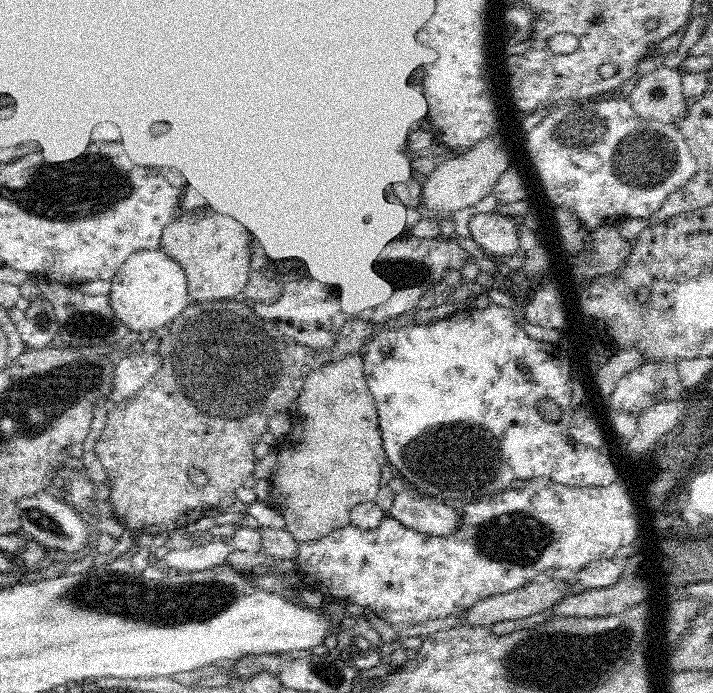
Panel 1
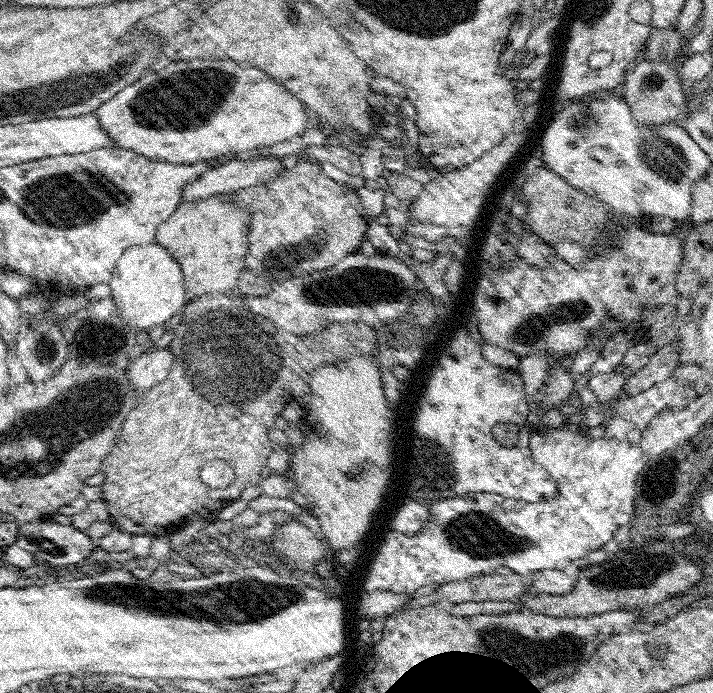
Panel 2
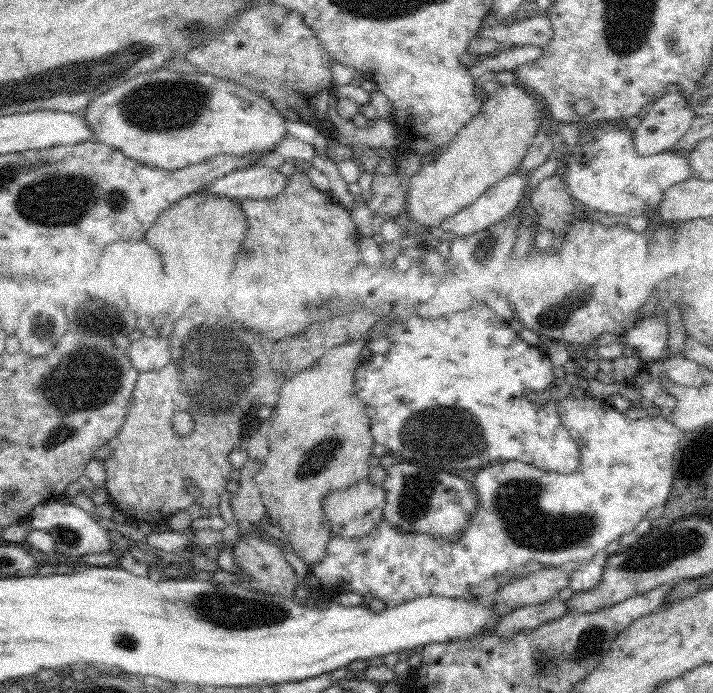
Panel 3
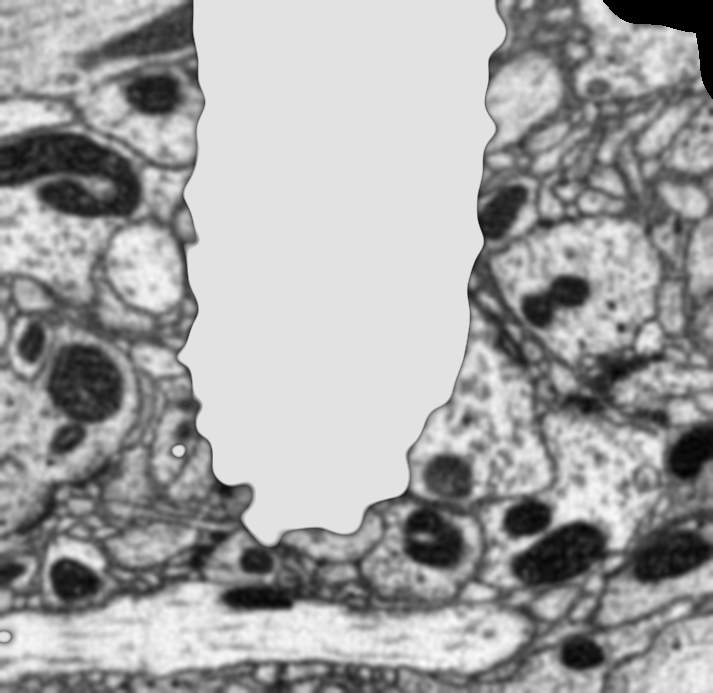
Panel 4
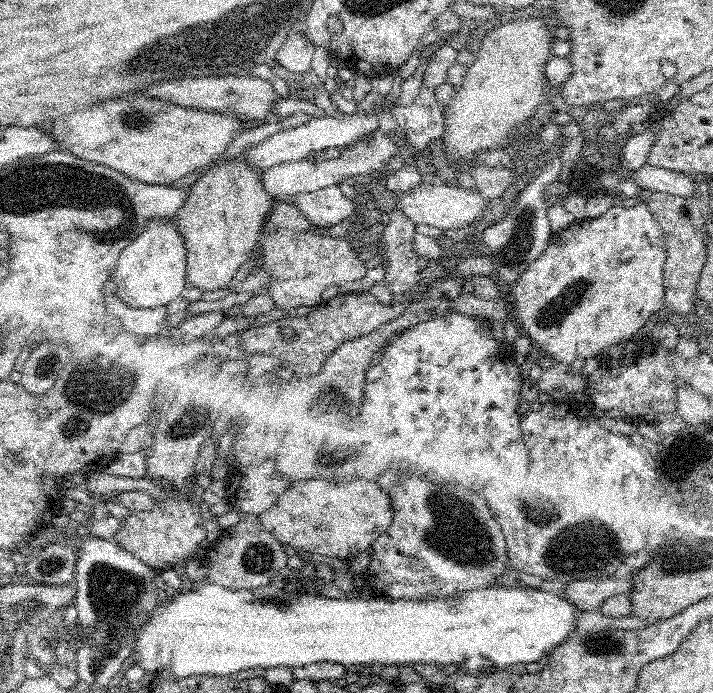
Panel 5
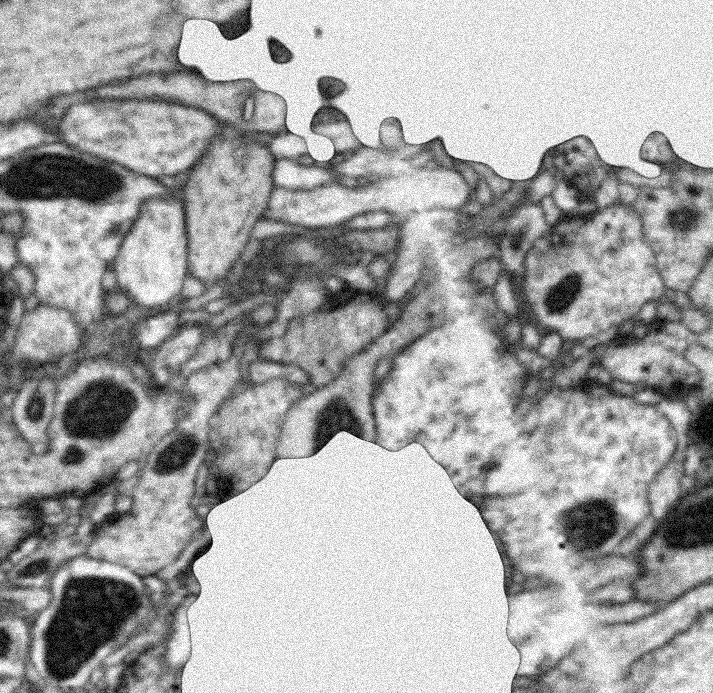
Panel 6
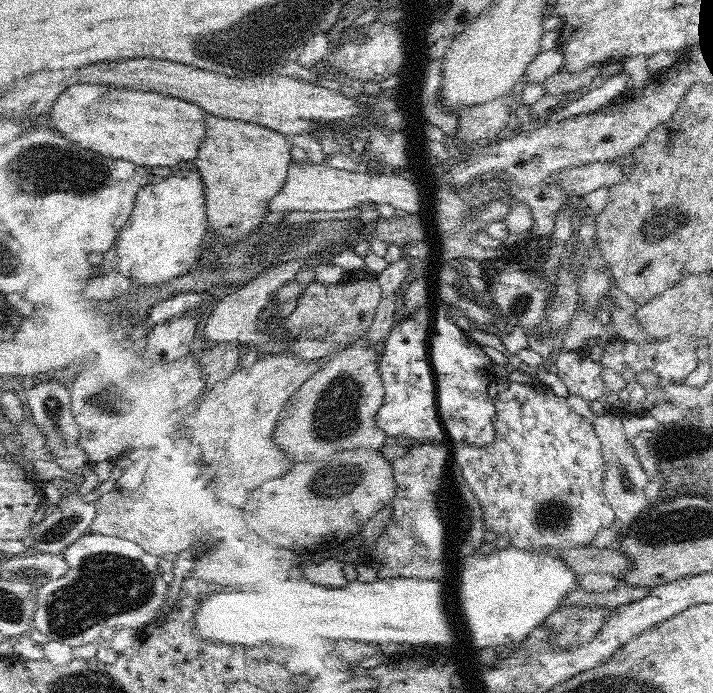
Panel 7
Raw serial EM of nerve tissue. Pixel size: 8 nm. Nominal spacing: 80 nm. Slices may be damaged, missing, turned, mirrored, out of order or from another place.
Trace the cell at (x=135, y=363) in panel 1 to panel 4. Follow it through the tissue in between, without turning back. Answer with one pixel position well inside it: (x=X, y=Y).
(x=158, y=361)

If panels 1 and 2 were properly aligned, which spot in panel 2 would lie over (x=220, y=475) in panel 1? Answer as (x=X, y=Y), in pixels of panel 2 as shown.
(x=241, y=464)

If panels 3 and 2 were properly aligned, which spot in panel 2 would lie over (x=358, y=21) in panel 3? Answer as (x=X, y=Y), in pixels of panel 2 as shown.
(x=391, y=36)

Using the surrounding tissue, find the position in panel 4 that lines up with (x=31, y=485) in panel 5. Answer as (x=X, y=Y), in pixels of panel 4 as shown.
(x=19, y=492)

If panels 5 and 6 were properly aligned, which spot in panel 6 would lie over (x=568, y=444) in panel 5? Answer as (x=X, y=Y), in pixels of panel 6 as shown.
(x=586, y=422)

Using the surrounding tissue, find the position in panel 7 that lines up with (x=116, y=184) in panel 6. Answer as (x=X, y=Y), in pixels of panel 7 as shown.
(x=117, y=175)

